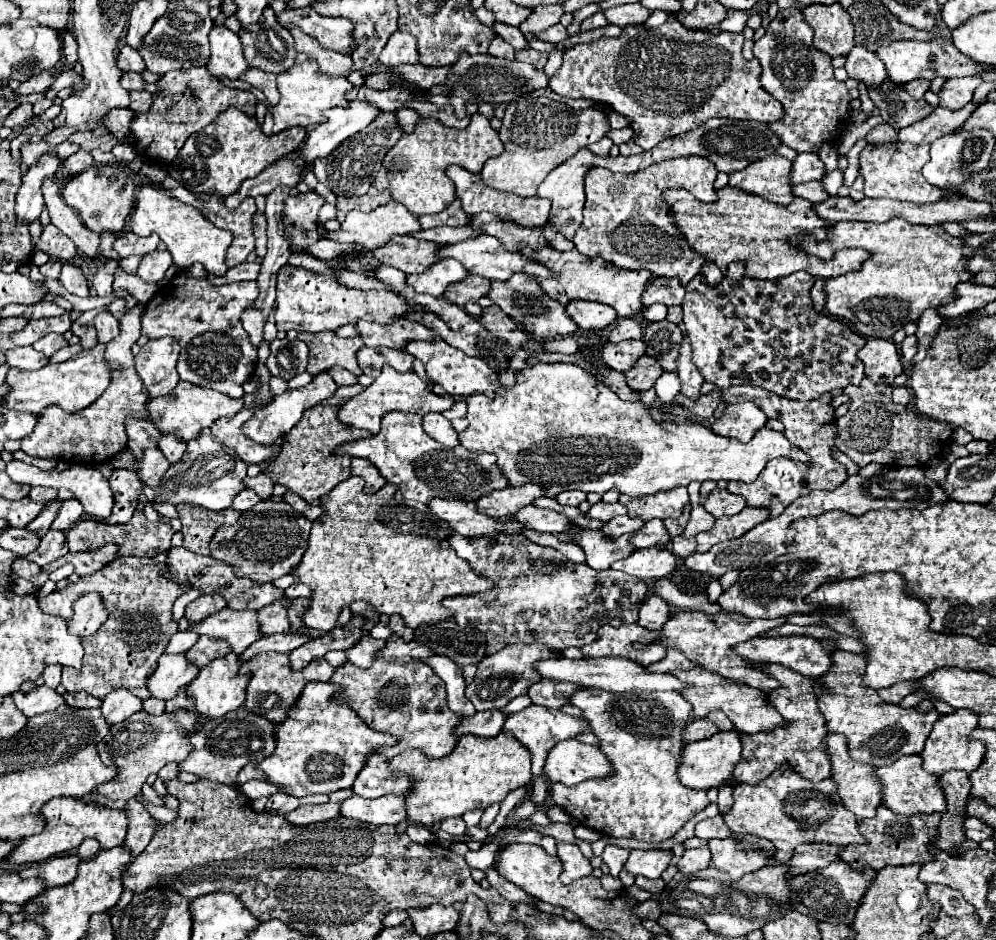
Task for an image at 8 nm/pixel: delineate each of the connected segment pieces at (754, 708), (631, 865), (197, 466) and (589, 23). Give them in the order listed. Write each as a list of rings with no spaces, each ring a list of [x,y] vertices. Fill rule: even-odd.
[[[690,669],[690,671],[674,671],[678,673],[678,677],[682,677],[682,681],[686,681],[690,685],[690,689],[686,689],[686,693],[682,693],[682,697],[686,697],[686,701],[690,701],[694,705],[694,715],[706,717],[706,713],[720,709],[728,715],[728,719],[734,723],[734,727],[742,733],[754,735],[760,731],[774,731],[778,727],[786,727],[786,719],[774,709],[774,705],[770,705],[766,691],[748,687],[744,683],[734,683],[726,677],[720,677],[718,673],[712,673],[708,669]]]
[[[630,851],[628,863],[626,863],[626,871],[648,879],[658,879],[662,875],[662,871],[670,865],[672,861],[672,851]]]
[[[204,429],[200,437],[188,441],[188,449],[182,457],[182,461],[174,463],[168,471],[166,477],[162,477],[162,485],[166,489],[174,491],[174,497],[158,497],[158,501],[170,501],[172,505],[178,505],[182,501],[190,501],[194,505],[202,505],[204,509],[210,511],[222,511],[232,505],[232,499],[246,489],[244,477],[246,477],[248,463],[244,463],[234,449],[222,445],[210,429]]]
[[[594,13],[582,23],[582,31],[592,31],[592,29],[598,29],[598,27],[606,27],[606,25],[608,25],[608,21],[606,21],[604,13]]]

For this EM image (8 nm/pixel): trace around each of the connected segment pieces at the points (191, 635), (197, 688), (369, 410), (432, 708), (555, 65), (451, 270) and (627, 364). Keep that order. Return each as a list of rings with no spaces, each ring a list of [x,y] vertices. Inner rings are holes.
[[[178,631],[170,639],[170,645],[166,647],[166,653],[186,653],[196,641],[198,641],[198,633],[194,633],[194,631]]]
[[[230,651],[228,655],[216,659],[210,665],[200,669],[198,677],[188,687],[188,695],[196,699],[196,711],[202,717],[214,719],[214,717],[222,717],[222,715],[226,715],[230,711],[236,711],[238,707],[242,707],[242,703],[246,701],[248,681],[250,681],[250,673],[240,675],[240,657]]]
[[[388,367],[382,369],[382,373],[376,377],[376,381],[366,387],[360,395],[352,397],[348,403],[340,405],[340,421],[350,425],[350,427],[358,427],[358,429],[368,429],[372,431],[374,435],[380,431],[380,419],[390,413],[390,411],[404,411],[404,413],[418,413],[418,415],[426,415],[426,413],[432,413],[432,411],[446,411],[454,405],[454,399],[444,395],[436,395],[432,391],[432,383],[428,381],[422,381],[418,377],[416,371],[406,371],[406,373],[398,373],[396,369]]]
[[[378,659],[370,669],[358,669],[356,665],[346,663],[336,669],[332,683],[342,687],[336,701],[348,701],[368,727],[400,739],[394,749],[380,749],[382,755],[394,757],[402,749],[420,749],[432,759],[440,759],[450,755],[456,747],[458,737],[454,735],[454,729],[462,721],[462,715],[448,707],[442,679],[426,663],[414,659],[402,663],[394,659]]]
[[[556,48],[550,53],[548,61],[544,67],[544,72],[548,78],[551,78],[551,76],[561,67],[563,62],[562,56],[563,52]]]
[[[442,259],[430,273],[420,273],[420,275],[408,275],[408,285],[414,285],[416,293],[428,293],[434,297],[442,297],[446,287],[450,283],[458,283],[466,279],[466,269],[460,261],[456,259]]]
[[[610,341],[602,349],[604,363],[614,371],[630,371],[636,361],[646,353],[644,341],[622,341],[622,345],[610,345]]]

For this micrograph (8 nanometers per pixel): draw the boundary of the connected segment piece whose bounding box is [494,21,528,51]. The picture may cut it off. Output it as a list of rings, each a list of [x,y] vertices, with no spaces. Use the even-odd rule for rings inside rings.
[[[496,21],[496,23],[494,23],[494,33],[496,33],[498,37],[502,37],[506,43],[510,43],[516,51],[528,47],[528,41],[524,39],[522,31],[516,29],[516,27],[512,27],[512,25],[506,25],[506,23],[502,23],[502,21]]]

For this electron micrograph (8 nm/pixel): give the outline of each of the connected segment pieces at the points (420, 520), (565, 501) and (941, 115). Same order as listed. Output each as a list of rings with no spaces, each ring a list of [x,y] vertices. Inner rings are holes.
[[[350,477],[346,483],[336,485],[330,495],[322,501],[326,515],[312,523],[308,549],[298,567],[292,573],[298,577],[300,583],[310,585],[312,589],[312,607],[302,615],[306,627],[318,631],[332,631],[336,627],[340,611],[354,603],[366,601],[378,613],[386,615],[400,615],[408,627],[418,627],[430,621],[446,621],[454,613],[442,605],[442,599],[456,597],[456,595],[474,595],[484,593],[494,587],[494,581],[476,573],[468,561],[458,559],[454,549],[448,545],[448,537],[454,529],[436,517],[428,505],[416,501],[398,501],[394,493],[398,491],[396,485],[386,483],[374,495],[364,493],[362,477]]]
[[[564,491],[564,493],[556,495],[556,501],[562,505],[578,507],[582,501],[586,501],[586,493],[584,491]]]
[[[970,101],[964,109],[958,109],[958,111],[936,107],[930,113],[930,117],[922,119],[906,129],[900,129],[898,139],[906,141],[906,143],[914,143],[914,145],[934,143],[942,133],[952,133],[952,131],[960,129],[978,105],[980,105],[978,101]]]

